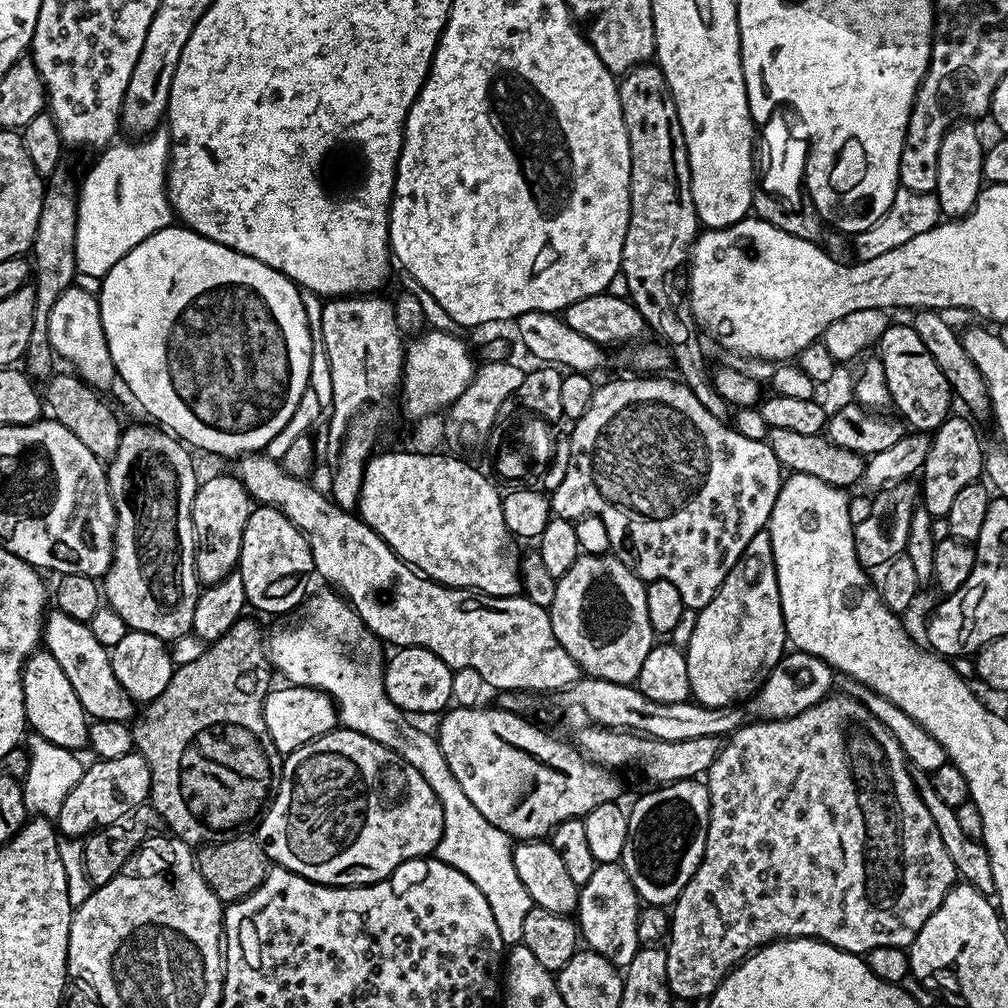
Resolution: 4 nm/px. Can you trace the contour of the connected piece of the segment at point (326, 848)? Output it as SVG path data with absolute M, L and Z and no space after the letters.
M337 726L331 732L315 736L309 744L302 745L298 750L287 753L283 757L282 768L285 773L287 771L292 773L289 776L281 775L279 777L274 795L270 800L272 805L269 808L267 805L266 811L259 817L258 823L255 825L255 827L257 826L256 832L254 831L255 839L260 841L265 854L273 865L290 870L302 878L310 878L319 884L345 888L346 886L373 884L384 880L392 875L392 871L402 862L413 860L419 856L431 857L435 853L436 844L444 833L444 811L430 782L426 782L426 778L422 778L422 774L418 774L418 770L414 766L410 766L410 762L403 760L394 750L374 742L374 738L366 738L366 734L358 734L349 728Z

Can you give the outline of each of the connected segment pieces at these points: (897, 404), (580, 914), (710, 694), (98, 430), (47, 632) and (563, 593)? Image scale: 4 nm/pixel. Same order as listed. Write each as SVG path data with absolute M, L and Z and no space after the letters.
M889 323L887 330L879 338L878 355L884 362L886 386L892 399L891 407L897 408L895 411L903 417L909 429L917 433L935 432L953 411L954 393L950 382L946 382L946 374L938 370L938 362L934 362L930 350L926 350L922 338L918 338L911 323Z
M597 864L590 882L579 885L580 897L576 903L574 919L579 935L591 951L602 954L611 964L623 970L642 943L638 938L638 918L642 907L640 895L634 890L624 865Z
M767 531L759 532L751 539L743 559L729 572L718 594L704 608L699 609L695 616L696 622L685 649L693 699L706 708L721 710L747 699L755 691L758 670L763 667L771 669L783 656L788 644L771 535Z
M57 371L43 381L42 404L47 415L66 426L66 430L70 430L74 438L79 438L86 445L86 450L90 450L90 454L94 454L102 462L111 461L112 455L118 450L122 423L120 424L119 418L116 417L115 410L100 397L103 395L97 389L91 388L71 371L63 371Z
M52 610L47 613L46 619L42 624L42 644L43 647L56 659L58 666L70 678L70 686L74 686L74 694L78 694L81 709L87 704L118 704L118 685L116 675L112 669L112 657L109 649L103 646L97 636L92 633L91 627L83 620L75 620L59 610Z
M582 554L556 580L550 607L552 629L557 644L580 665L585 677L632 684L654 643L650 614L646 614L646 584L619 556L607 555Z

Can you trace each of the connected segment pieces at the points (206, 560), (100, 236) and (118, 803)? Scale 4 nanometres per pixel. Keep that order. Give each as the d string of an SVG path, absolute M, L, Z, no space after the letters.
M235 474L229 476L212 476L209 480L199 481L194 502L192 518L196 527L196 572L197 578L205 585L211 586L225 579L240 563L242 534L250 518L254 501L244 489L244 483Z
M157 130L143 138L136 138L133 144L116 144L112 142L99 153L88 172L88 181L78 188L76 203L76 233L74 234L74 258L76 271L81 277L96 276L103 278L110 269L138 242L146 242L150 234L169 227L173 223L174 213L168 200L168 153L170 137L167 131Z
M89 763L85 767L82 778L78 778L78 782L70 790L70 794L66 794L62 806L55 813L54 824L61 837L87 837L118 818L135 813L139 804L149 803L152 795L152 775L148 764L96 763L98 764Z

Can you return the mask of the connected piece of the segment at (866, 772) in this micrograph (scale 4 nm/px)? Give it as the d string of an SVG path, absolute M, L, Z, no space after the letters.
M829 694L825 700L802 710L797 716L787 716L783 720L745 722L721 743L720 753L706 773L710 798L706 850L702 854L702 862L698 862L698 870L694 870L690 882L686 882L682 894L678 894L670 908L670 927L666 935L666 974L668 989L675 999L694 1002L711 997L729 972L749 954L781 938L821 940L844 952L857 954L867 954L878 946L907 949L914 942L918 930L926 926L926 918L930 918L930 914L942 906L942 898L946 898L952 885L957 883L958 873L954 862L942 843L938 826L934 826L934 818L918 791L918 784L916 788L912 781L910 761L904 755L902 746L891 730L864 705L863 699L836 695Z

